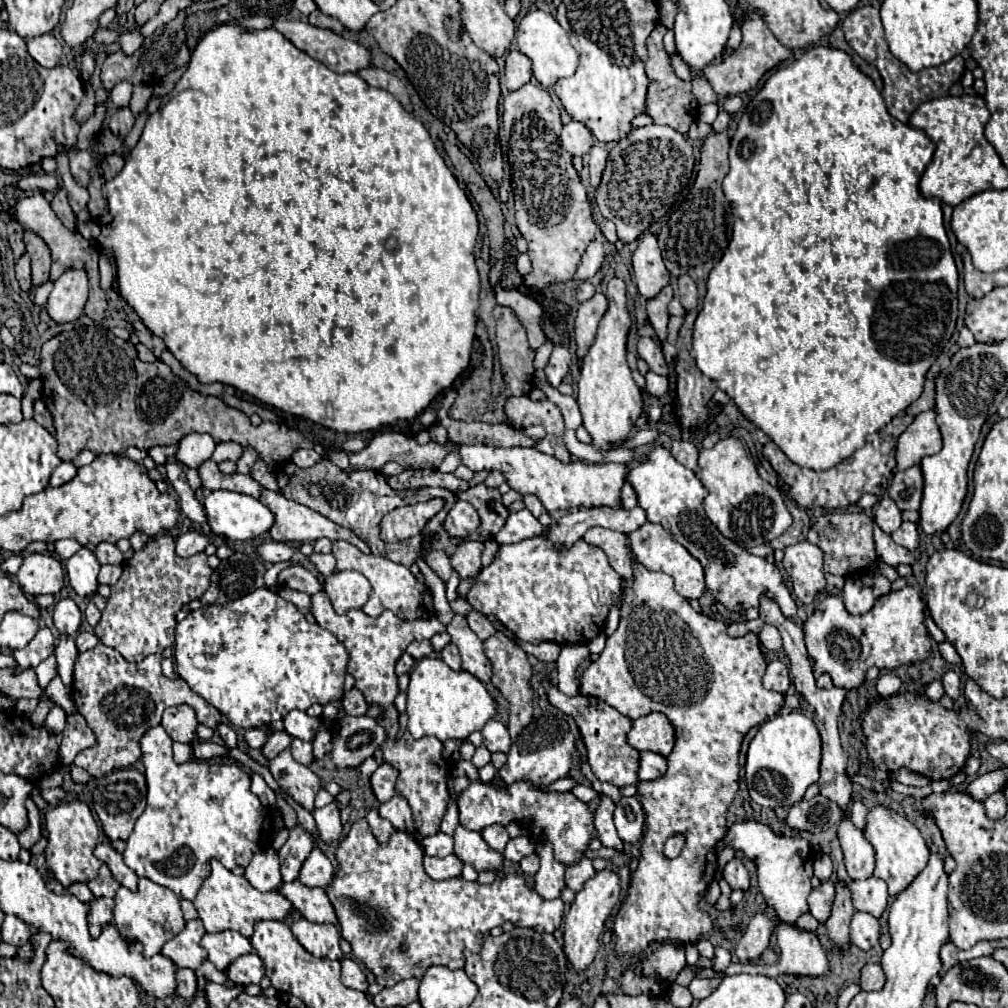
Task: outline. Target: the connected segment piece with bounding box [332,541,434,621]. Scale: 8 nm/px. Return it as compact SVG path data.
M336 541L332 553L336 557L336 571L343 569L358 571L372 583L372 595L370 595L368 603L362 607L362 611L366 615L378 617L378 615L382 615L382 611L392 611L402 621L434 617L434 601L432 601L432 593L430 593L428 585L424 581L420 581L406 565L392 563L378 555L364 555L358 547L354 547L346 541Z

